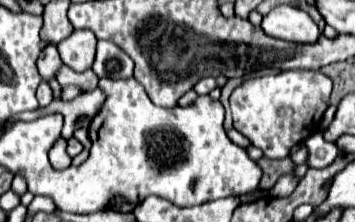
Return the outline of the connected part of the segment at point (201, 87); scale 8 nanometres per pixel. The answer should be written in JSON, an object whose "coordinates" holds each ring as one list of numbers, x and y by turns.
{"coordinates":[[218,76,218,78,202,78,202,80,194,86,194,90,196,90,198,94,208,94,210,90,214,90,214,88,222,86,224,82,226,82,226,78,224,78,224,76]]}

